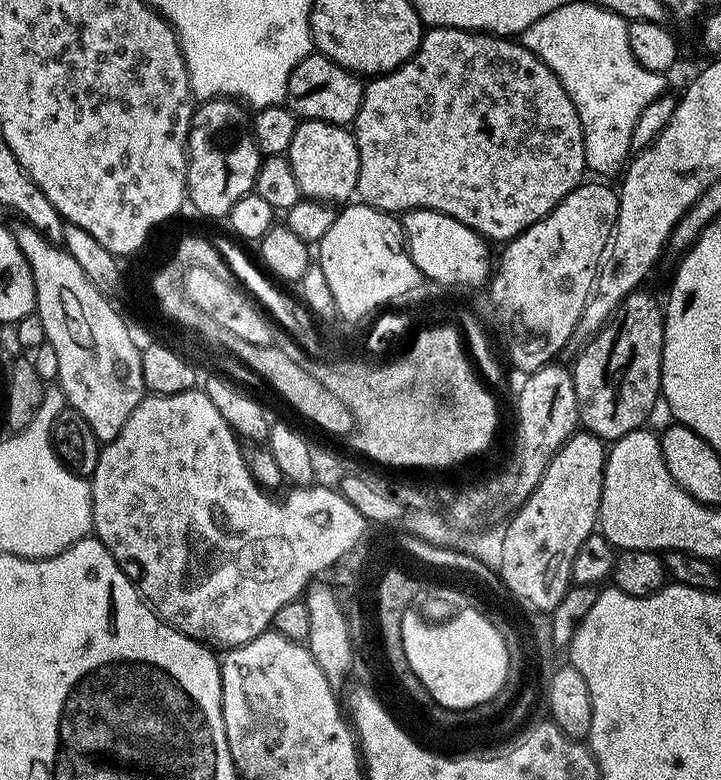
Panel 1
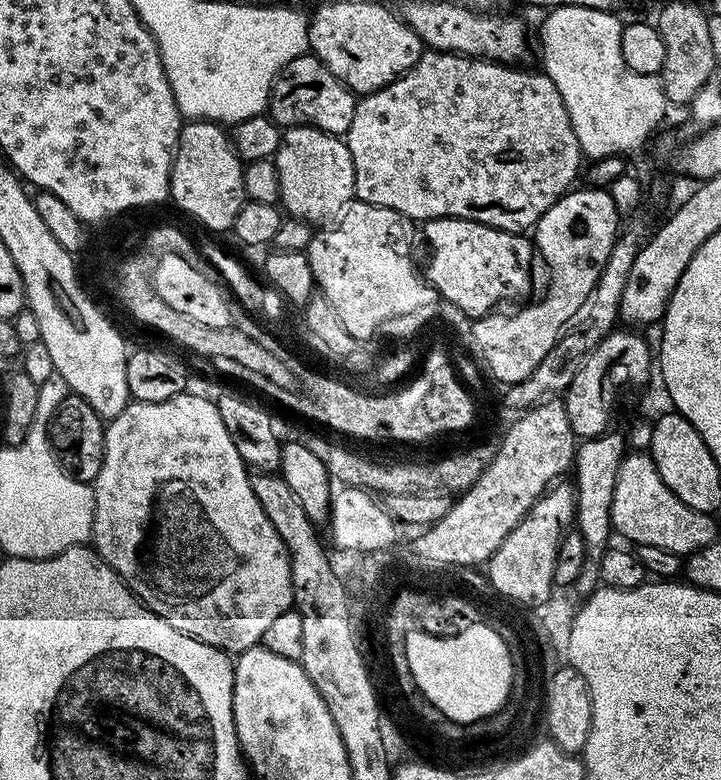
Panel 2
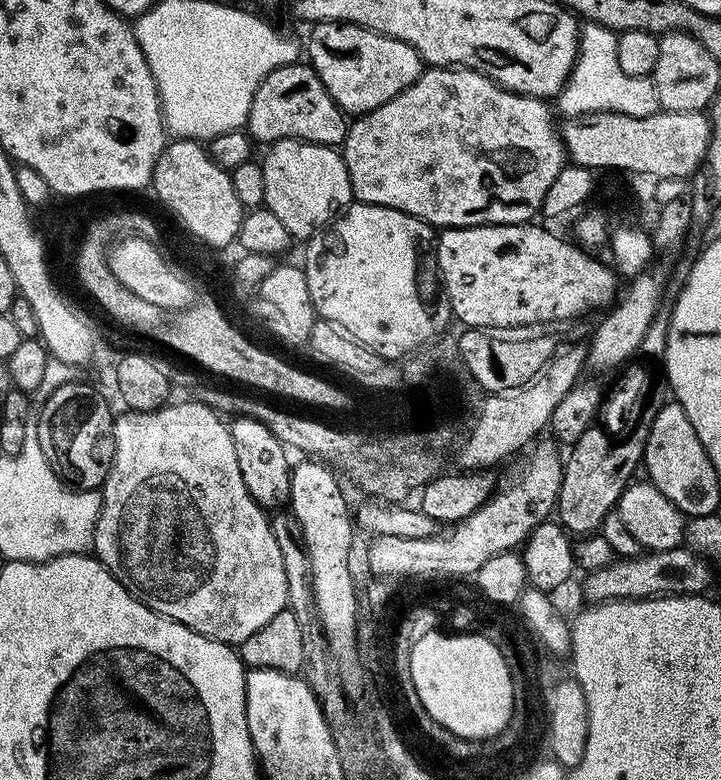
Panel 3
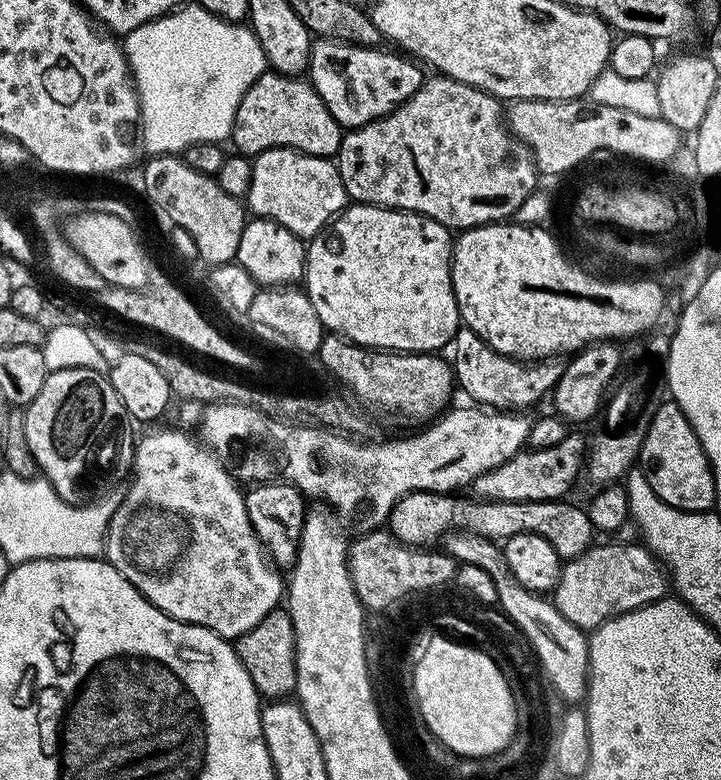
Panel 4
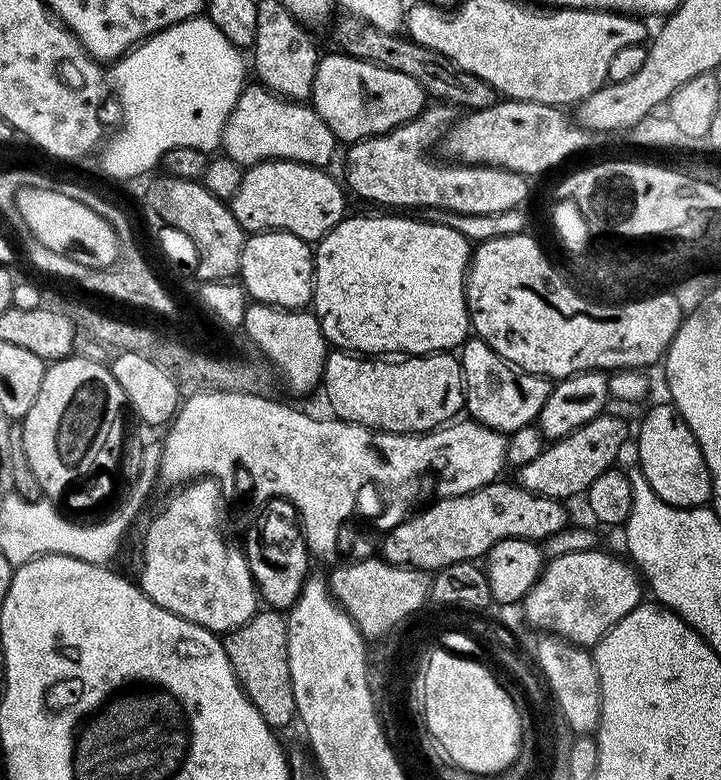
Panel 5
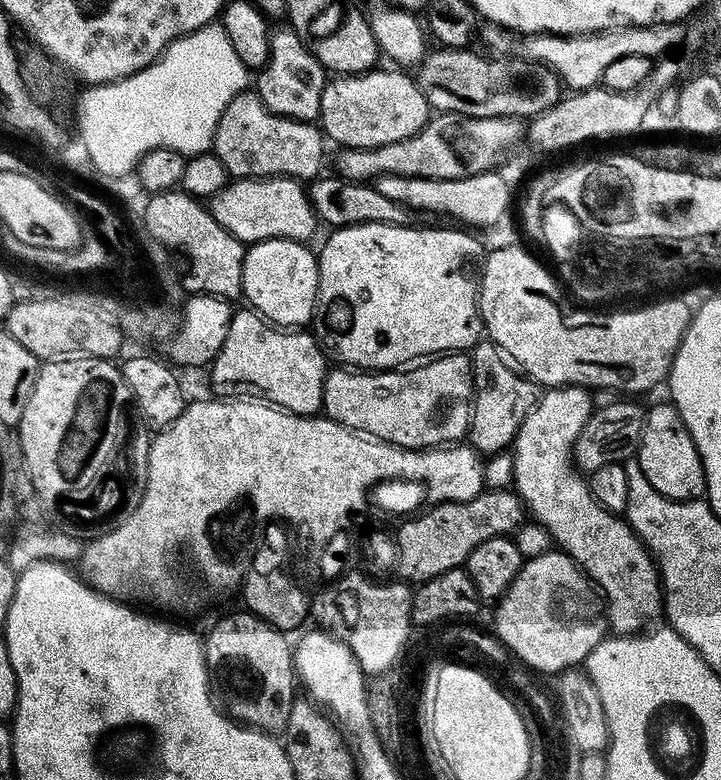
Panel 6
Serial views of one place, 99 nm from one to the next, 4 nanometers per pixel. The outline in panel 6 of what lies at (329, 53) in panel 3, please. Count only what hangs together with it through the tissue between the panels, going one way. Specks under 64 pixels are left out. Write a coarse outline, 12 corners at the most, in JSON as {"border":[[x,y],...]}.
{"border":[[407,71],[336,76],[318,121],[344,148],[422,130],[430,109]]}

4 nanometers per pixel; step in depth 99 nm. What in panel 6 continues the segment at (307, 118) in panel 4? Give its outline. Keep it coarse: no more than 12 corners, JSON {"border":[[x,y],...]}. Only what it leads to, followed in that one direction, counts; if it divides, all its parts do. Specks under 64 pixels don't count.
{"border":[[255,91],[222,110],[211,151],[237,180],[325,171],[315,123]]}

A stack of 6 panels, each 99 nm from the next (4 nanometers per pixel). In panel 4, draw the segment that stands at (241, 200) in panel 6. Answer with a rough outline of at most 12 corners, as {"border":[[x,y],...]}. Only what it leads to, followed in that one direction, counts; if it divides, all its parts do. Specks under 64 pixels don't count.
{"border":[[327,156],[252,160],[246,208],[319,236],[349,203]]}

